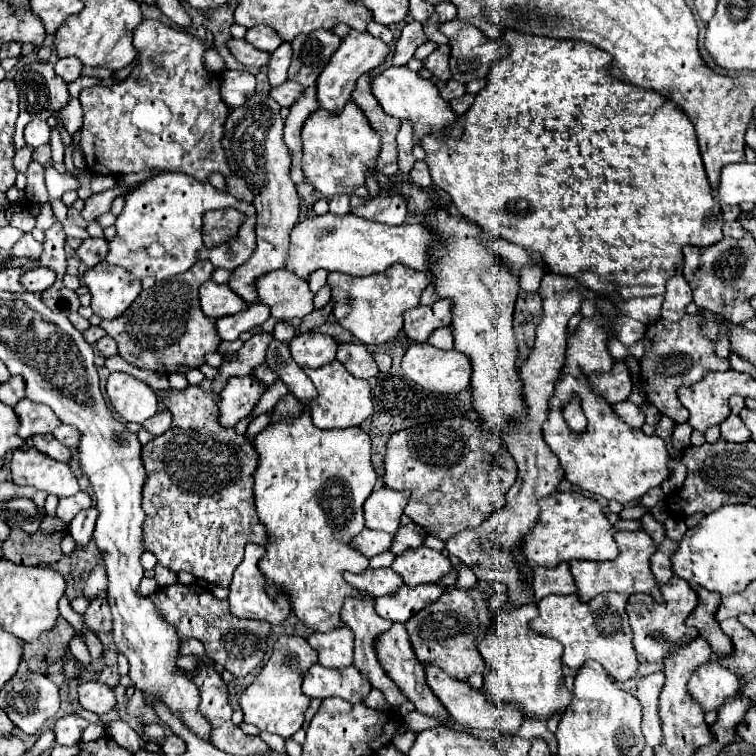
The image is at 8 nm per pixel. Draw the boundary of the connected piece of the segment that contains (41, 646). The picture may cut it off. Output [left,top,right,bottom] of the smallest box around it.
[23,617,75,673]

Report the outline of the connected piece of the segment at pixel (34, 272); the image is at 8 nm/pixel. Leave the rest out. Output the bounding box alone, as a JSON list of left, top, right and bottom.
[21,267,55,293]

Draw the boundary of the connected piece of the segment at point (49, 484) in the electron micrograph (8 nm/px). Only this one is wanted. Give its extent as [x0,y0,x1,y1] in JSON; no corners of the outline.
[11,447,79,497]

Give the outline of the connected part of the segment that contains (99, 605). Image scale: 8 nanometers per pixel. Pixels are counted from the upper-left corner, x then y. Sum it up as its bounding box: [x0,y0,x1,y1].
[85,591,111,633]

